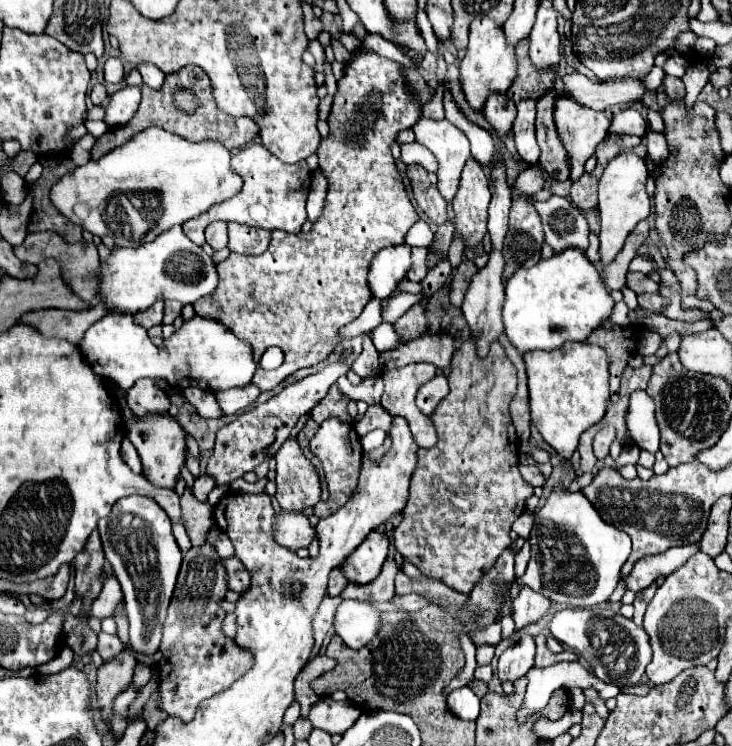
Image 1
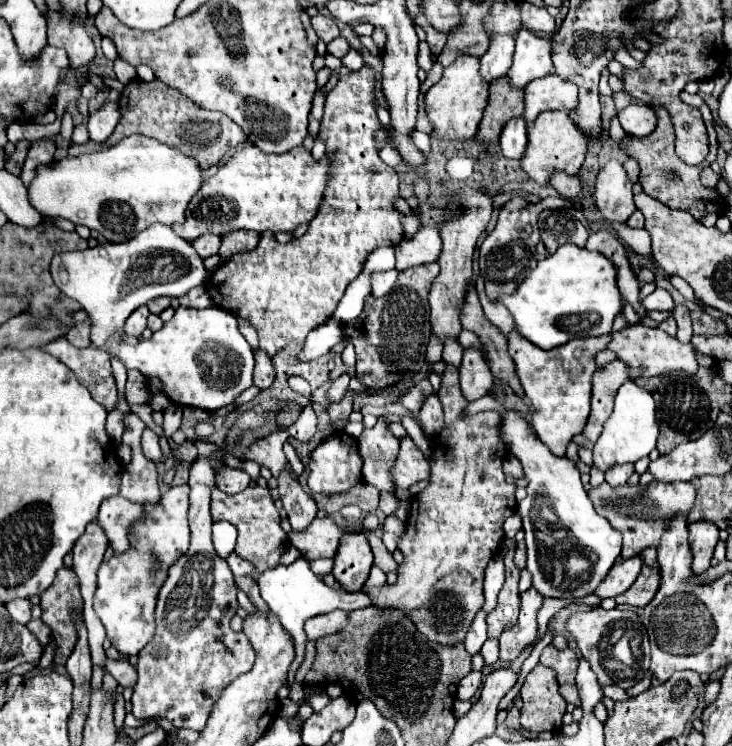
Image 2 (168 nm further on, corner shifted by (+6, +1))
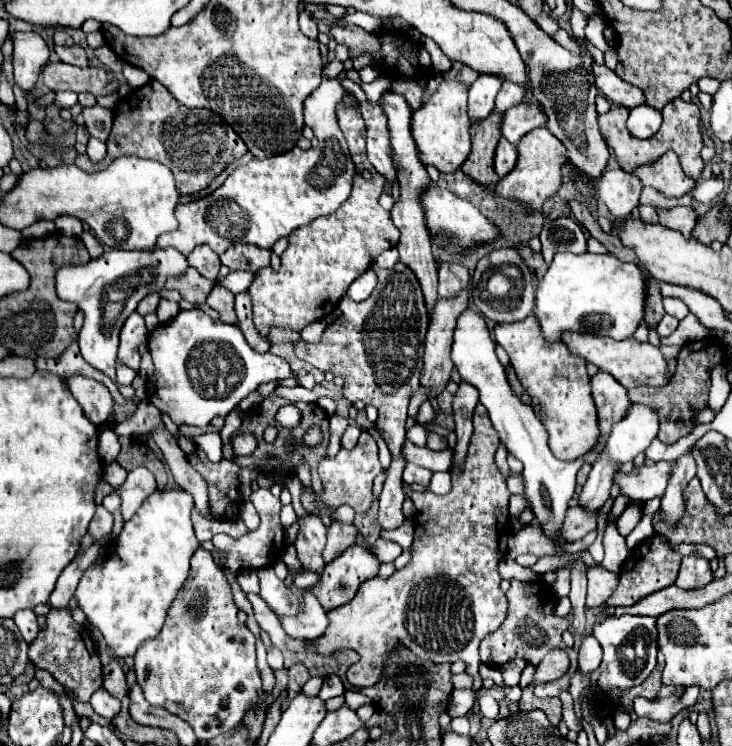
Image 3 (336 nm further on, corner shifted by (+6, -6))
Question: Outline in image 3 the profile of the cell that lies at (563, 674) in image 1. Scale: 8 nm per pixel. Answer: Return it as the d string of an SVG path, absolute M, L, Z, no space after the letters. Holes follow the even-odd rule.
M688 687L680 697L666 697L666 699L644 699L638 697L634 699L634 713L638 717L650 717L654 721L666 723L668 719L672 719L676 713L692 707L698 699L700 689L698 687Z

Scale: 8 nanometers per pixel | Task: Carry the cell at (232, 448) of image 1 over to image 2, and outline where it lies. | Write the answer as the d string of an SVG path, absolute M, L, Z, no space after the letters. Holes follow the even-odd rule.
M266 398L260 404L252 406L250 410L246 410L244 414L240 414L234 422L234 426L230 428L224 446L220 446L218 452L214 452L212 456L200 456L196 458L196 462L190 468L190 530L192 530L192 540L190 540L190 548L184 556L180 556L176 560L176 564L170 566L168 570L168 578L162 584L160 592L158 592L158 602L156 602L156 634L154 638L146 644L146 648L142 648L142 652L138 654L138 682L134 686L134 694L132 694L132 714L138 720L146 720L146 718L166 718L170 720L176 728L190 728L190 730L202 730L210 708L214 704L214 700L218 700L218 696L222 694L222 690L240 674L248 672L254 664L254 648L250 644L250 640L244 634L236 634L230 628L230 620L236 614L236 584L232 580L232 572L226 564L224 558L220 558L212 546L212 538L210 538L210 530L212 530L212 518L210 518L210 492L216 486L216 474L220 472L224 464L224 456L230 454L230 448L236 448L244 436L244 432L256 432L262 426L266 426L272 418L274 412L278 412L282 408L282 402L276 398Z

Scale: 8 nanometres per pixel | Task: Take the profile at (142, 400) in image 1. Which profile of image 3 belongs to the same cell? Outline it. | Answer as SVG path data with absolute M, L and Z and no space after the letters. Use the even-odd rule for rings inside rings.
M116 365L116 377L118 377L118 383L130 385L132 379L136 377L136 371L132 371L132 369L126 367L126 365Z

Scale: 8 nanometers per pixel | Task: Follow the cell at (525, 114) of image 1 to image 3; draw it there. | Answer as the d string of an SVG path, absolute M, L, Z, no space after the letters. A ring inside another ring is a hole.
M506 139L498 141L496 153L494 153L494 171L498 177L504 177L516 163L518 153L516 147L510 147L510 143L506 143Z

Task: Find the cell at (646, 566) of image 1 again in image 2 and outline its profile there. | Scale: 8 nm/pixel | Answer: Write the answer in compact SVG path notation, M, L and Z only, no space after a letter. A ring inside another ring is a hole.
M636 556L634 560L624 560L620 564L614 564L614 568L608 572L606 580L596 588L594 594L598 594L600 598L616 598L624 594L634 584L640 570L642 570L640 556Z

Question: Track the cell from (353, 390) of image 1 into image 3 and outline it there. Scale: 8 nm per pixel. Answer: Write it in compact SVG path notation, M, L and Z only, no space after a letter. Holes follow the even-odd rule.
M449 474L433 475L432 480L428 487L432 492L438 495L444 495L448 493L451 489L451 475Z

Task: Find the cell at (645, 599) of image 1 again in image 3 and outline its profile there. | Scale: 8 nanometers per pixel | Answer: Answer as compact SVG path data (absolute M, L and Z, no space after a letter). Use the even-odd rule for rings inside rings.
M652 535L650 539L646 539L644 543L640 543L636 549L632 549L630 557L622 565L620 583L618 583L616 591L610 595L608 605L612 605L612 607L630 605L630 603L636 603L638 599L642 599L642 595L650 595L650 591L660 591L662 587L672 585L676 581L676 577L678 577L680 561L682 561L682 555L676 553L670 547L670 543L666 541L666 537Z

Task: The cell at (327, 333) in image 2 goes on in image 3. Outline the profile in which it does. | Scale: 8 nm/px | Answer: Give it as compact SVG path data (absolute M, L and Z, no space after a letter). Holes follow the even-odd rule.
M198 309L180 311L172 321L158 325L148 337L148 349L154 361L154 373L146 381L148 401L160 411L168 413L178 427L180 425L206 427L214 417L226 417L246 395L256 391L260 383L292 377L292 371L282 357L276 357L272 353L256 353L246 343L240 327L214 321L210 315Z

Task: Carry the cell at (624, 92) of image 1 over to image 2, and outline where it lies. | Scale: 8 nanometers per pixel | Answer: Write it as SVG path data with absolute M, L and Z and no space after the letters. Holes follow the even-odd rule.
M544 76L526 86L524 120L532 124L544 110L574 110L578 106L578 86L560 76Z

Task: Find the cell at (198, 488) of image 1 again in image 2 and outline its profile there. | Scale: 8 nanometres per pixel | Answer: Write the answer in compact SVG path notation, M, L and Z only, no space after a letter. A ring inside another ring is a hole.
M186 486L170 488L166 494L162 494L160 504L146 504L144 508L146 520L130 528L130 536L134 536L134 548L130 548L126 556L114 556L100 566L98 590L94 594L94 610L100 616L106 634L112 640L112 646L116 646L124 656L138 654L154 636L156 594L160 590L160 584L166 580L170 564L174 564L190 544L190 502ZM154 564L162 564L162 572L158 572L158 584L150 584L150 568L154 568Z

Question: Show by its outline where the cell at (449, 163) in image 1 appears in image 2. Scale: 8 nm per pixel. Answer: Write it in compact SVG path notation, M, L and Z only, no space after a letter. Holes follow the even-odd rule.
M422 226L412 240L402 240L396 248L396 270L438 262L442 238L438 226Z

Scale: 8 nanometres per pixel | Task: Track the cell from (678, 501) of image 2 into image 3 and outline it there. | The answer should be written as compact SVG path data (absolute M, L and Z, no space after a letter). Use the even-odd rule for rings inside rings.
M570 507L566 511L566 519L560 527L560 533L568 543L572 543L582 539L594 527L596 527L596 517L588 517L580 507Z

